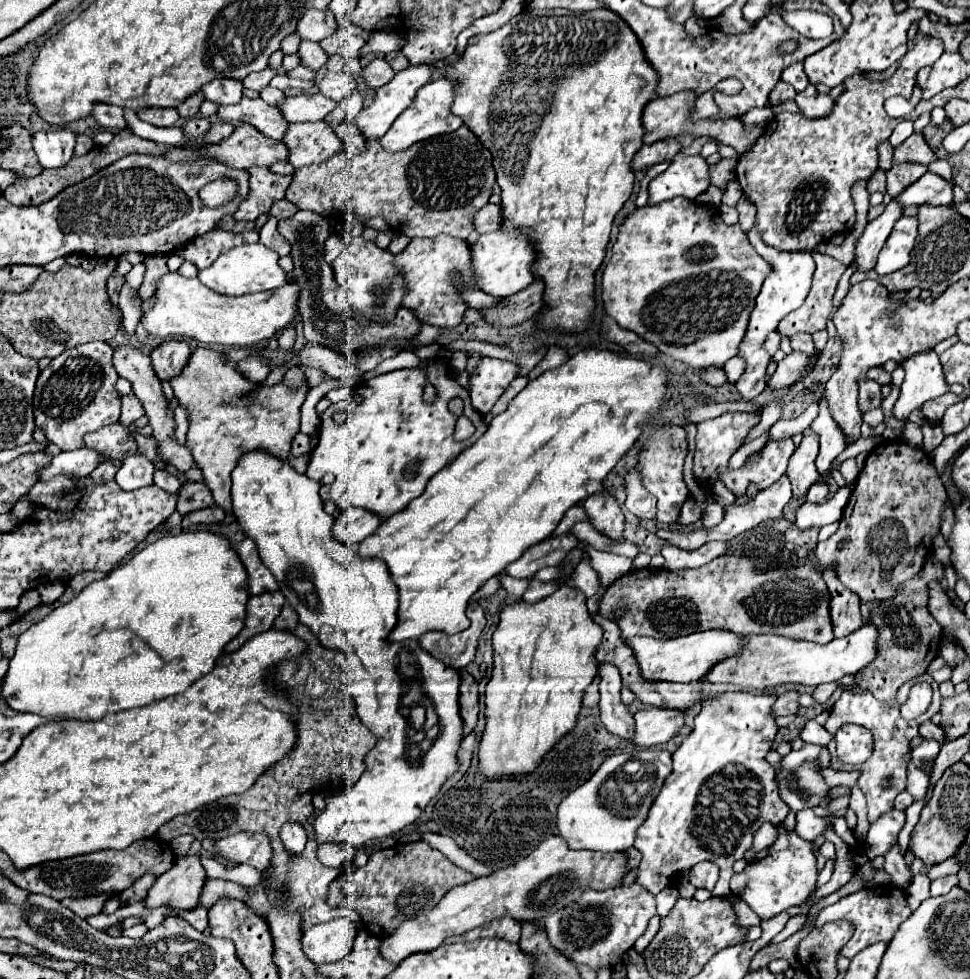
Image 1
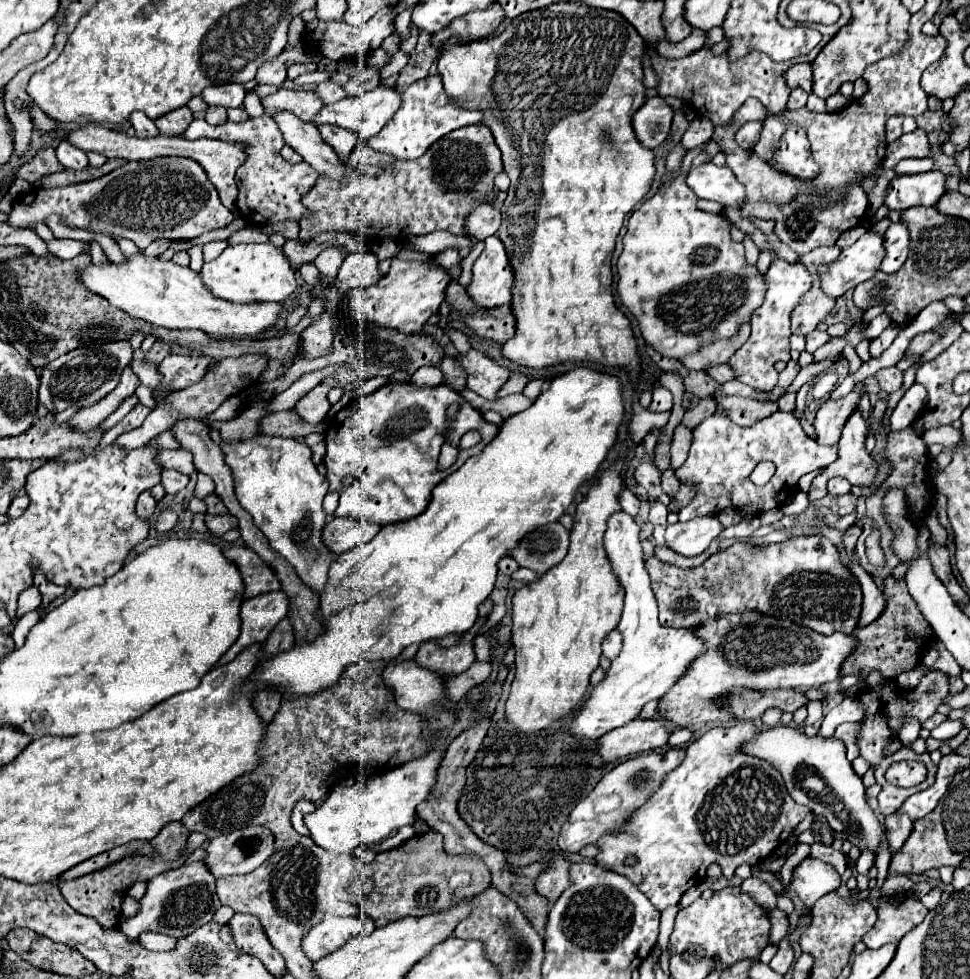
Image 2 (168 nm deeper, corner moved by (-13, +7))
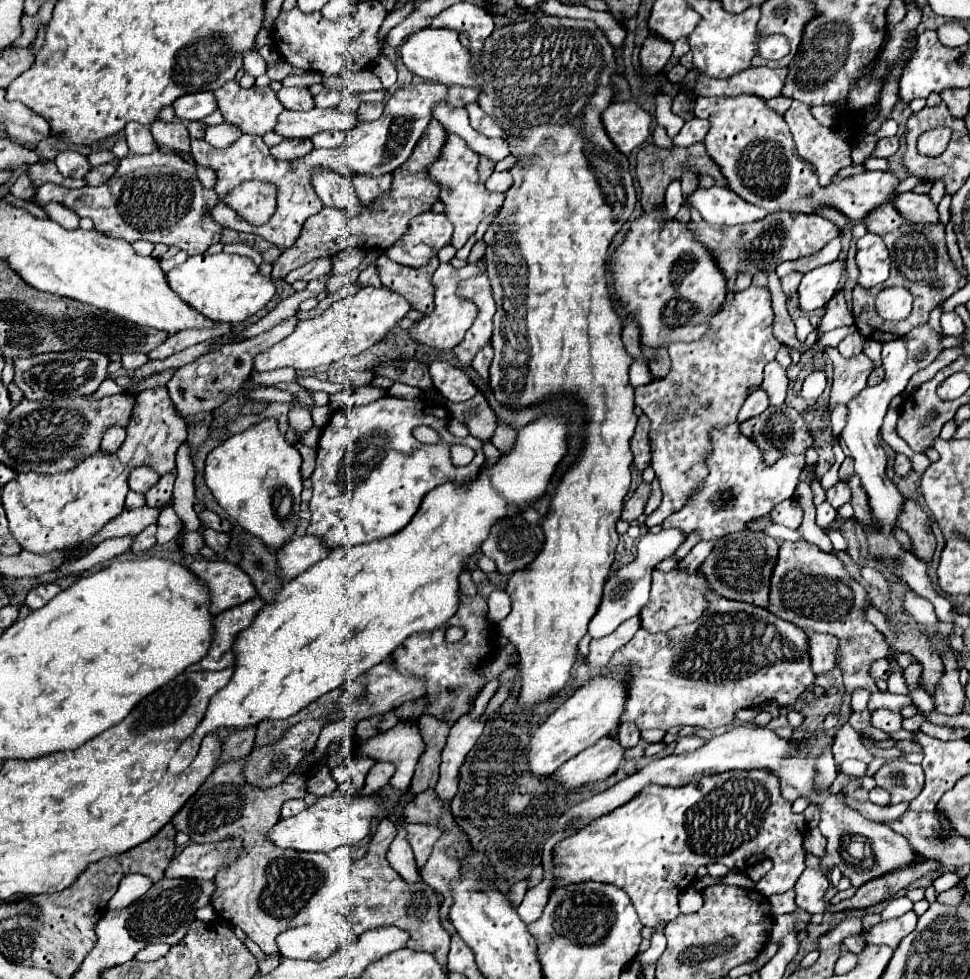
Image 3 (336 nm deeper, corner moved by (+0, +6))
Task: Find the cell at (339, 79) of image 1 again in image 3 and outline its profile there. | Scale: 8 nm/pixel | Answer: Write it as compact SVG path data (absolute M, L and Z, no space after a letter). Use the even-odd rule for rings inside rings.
M282 87L276 93L278 101L284 105L284 109L294 109L294 111L310 111L314 107L314 99L308 89L298 89L298 87Z

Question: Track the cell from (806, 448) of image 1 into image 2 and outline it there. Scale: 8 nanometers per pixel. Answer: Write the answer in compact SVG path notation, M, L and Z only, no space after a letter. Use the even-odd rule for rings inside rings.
M849 392L841 400L827 400L819 408L813 428L817 432L817 444L835 444L839 438L839 432L843 428L843 420L851 414L851 408L857 408L859 404L859 394Z

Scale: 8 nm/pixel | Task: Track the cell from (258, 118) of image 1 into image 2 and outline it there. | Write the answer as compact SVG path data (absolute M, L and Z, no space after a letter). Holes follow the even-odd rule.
M275 112L273 120L277 122L283 140L287 146L291 146L295 152L299 152L319 174L325 174L329 178L343 178L343 166L335 152L331 152L331 146L327 146L315 124L299 120L291 112Z

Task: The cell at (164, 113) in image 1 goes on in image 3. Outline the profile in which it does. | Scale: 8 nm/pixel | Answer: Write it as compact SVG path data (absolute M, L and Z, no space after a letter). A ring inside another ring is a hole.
M154 121L152 133L154 133L154 139L160 147L164 147L172 153L190 155L190 137L188 137L188 129L184 123Z

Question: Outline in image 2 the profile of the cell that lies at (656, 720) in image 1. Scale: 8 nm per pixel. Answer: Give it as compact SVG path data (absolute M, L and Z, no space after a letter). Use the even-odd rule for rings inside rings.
M633 718L621 728L615 728L601 736L599 754L607 762L621 762L629 756L645 754L655 748L663 748L671 732L663 728L661 718Z

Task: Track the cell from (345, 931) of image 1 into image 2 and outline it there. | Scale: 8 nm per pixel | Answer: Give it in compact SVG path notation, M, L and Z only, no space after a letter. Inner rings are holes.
M333 916L325 918L317 926L309 930L309 934L303 938L303 952L315 962L325 958L327 954L335 952L349 940L357 938L363 924L357 916Z

